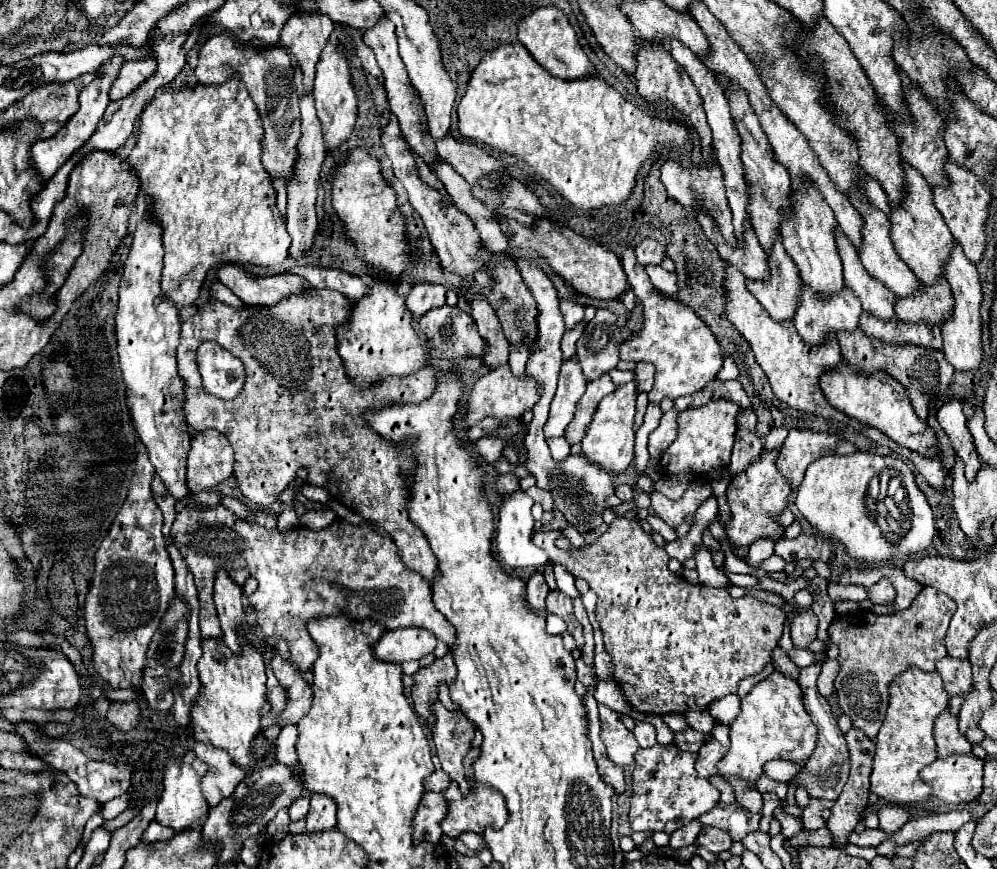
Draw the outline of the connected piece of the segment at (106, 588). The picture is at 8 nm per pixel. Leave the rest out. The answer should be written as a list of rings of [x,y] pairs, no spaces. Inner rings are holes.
[[[139,443],[137,469],[135,469],[127,499],[121,505],[113,525],[109,527],[107,537],[101,541],[95,553],[95,575],[89,585],[85,607],[83,607],[87,637],[93,647],[93,667],[99,673],[99,677],[113,689],[139,689],[141,687],[145,663],[147,663],[149,641],[155,629],[159,627],[161,617],[165,617],[165,611],[175,597],[175,571],[173,571],[169,551],[167,551],[167,539],[161,531],[163,515],[151,495],[153,475],[155,475],[155,469],[145,453],[145,447]]]

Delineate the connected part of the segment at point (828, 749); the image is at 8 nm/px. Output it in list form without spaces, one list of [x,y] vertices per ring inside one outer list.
[[[822,662],[813,663],[809,667],[801,669],[799,675],[799,687],[803,691],[803,701],[805,701],[805,709],[811,715],[815,727],[817,727],[817,747],[813,751],[813,755],[809,757],[809,761],[803,765],[803,769],[793,777],[793,781],[797,783],[797,787],[807,789],[809,797],[819,797],[819,799],[837,799],[837,795],[841,793],[843,785],[847,783],[847,775],[849,775],[849,749],[845,747],[845,737],[835,721],[835,717],[831,715],[829,703],[817,693],[815,681],[819,677],[819,669]]]

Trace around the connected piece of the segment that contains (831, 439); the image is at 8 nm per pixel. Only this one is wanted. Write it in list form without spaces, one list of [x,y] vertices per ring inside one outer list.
[[[791,429],[775,465],[779,473],[791,483],[791,489],[795,493],[799,483],[803,481],[803,475],[809,463],[813,463],[823,455],[831,455],[831,453],[849,455],[855,451],[857,447],[853,443],[839,439],[835,435],[813,433],[807,429]]]

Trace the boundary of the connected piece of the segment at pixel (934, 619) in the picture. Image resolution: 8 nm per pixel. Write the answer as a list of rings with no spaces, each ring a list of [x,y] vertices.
[[[923,587],[913,599],[911,607],[891,615],[873,615],[871,611],[857,611],[855,615],[837,615],[829,625],[829,637],[839,647],[839,675],[835,691],[839,695],[841,711],[851,717],[857,729],[863,729],[869,739],[875,739],[885,711],[889,707],[889,685],[909,667],[935,671],[935,661],[945,657],[943,637],[955,613],[955,603],[945,593]]]

